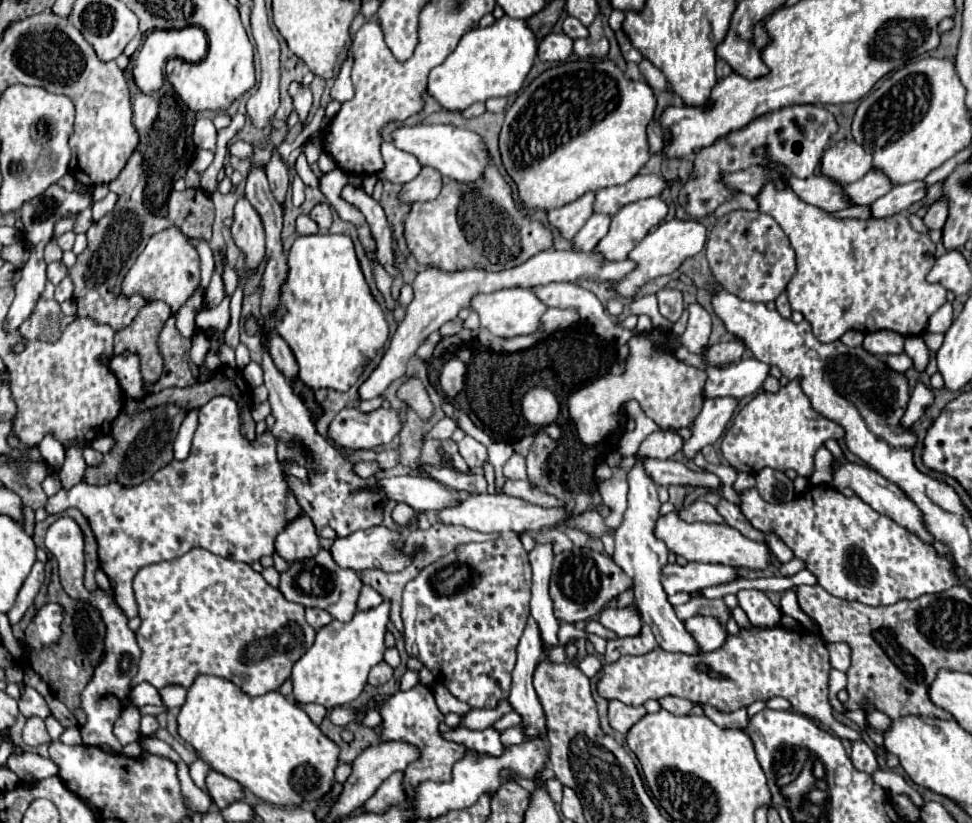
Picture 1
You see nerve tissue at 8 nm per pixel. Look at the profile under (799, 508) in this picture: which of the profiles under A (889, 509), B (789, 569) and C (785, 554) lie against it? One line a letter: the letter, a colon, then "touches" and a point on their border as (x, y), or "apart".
A: touches (903, 527)
B: touches (800, 560)
C: touches (782, 542)

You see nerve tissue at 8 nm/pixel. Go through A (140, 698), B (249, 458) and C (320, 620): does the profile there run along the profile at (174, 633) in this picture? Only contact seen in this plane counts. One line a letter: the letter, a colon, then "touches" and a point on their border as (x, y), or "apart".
A: touches (146, 682)
B: touches (175, 558)
C: touches (308, 622)

